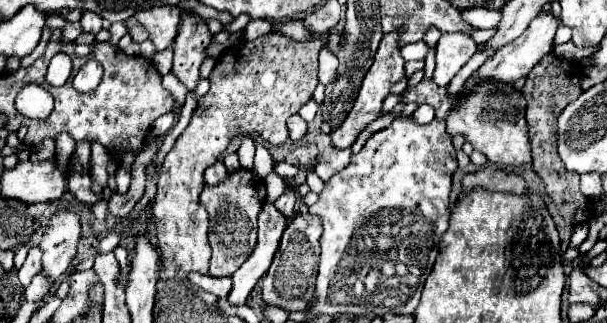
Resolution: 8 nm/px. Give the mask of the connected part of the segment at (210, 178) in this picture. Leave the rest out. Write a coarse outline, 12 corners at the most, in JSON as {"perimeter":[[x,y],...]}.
{"perimeter":[[218,160],[206,168],[206,184],[218,184],[228,176],[226,166]]}

